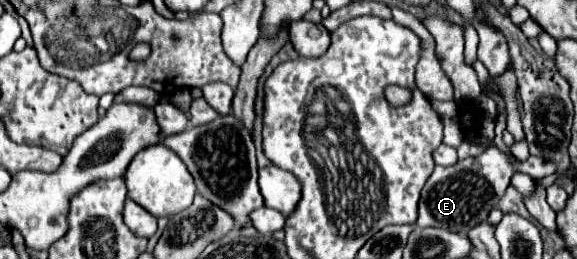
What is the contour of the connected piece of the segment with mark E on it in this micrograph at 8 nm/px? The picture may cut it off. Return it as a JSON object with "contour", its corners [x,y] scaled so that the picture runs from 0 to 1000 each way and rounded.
{"contour":[[[849,560],[835,598],[821,614],[794,622],[783,645],[756,645],[742,683],[728,776],[724,776],[724,876],[766,876],[797,907],[808,907],[818,876],[839,861],[846,822],[863,792],[863,768],[873,753],[884,714],[884,683],[891,660],[915,668],[922,691],[946,683],[964,668],[960,622],[943,622],[939,606],[915,606],[915,622],[901,629],[898,614],[884,614],[856,560]]]}

